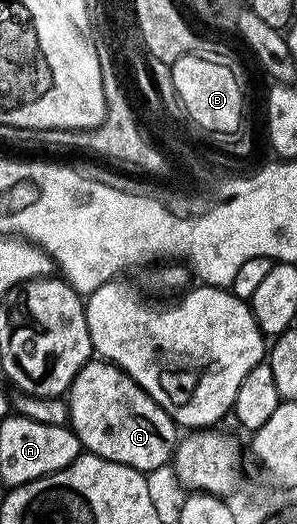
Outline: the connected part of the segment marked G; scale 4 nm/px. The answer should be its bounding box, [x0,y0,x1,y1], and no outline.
[65,358,180,474]

